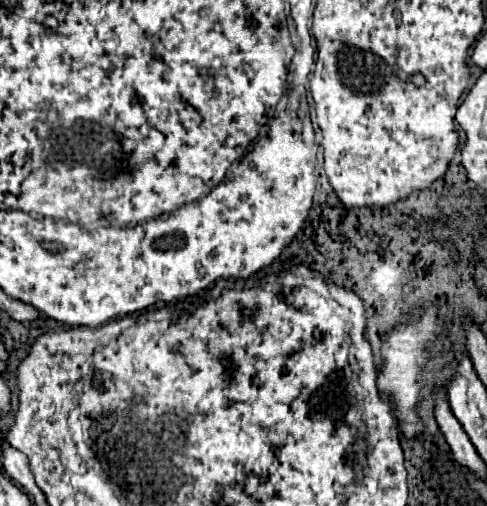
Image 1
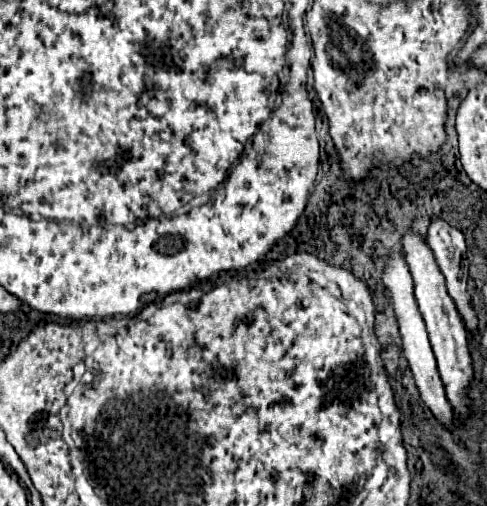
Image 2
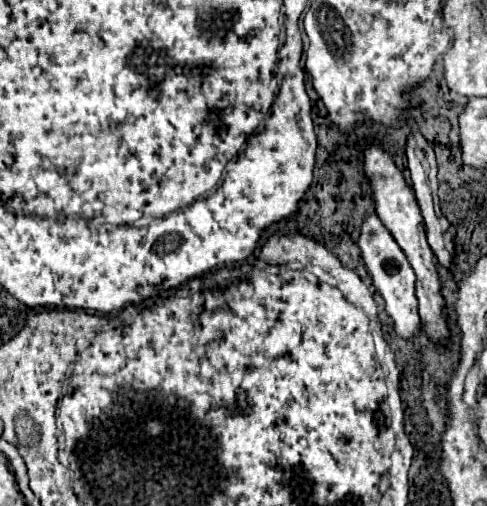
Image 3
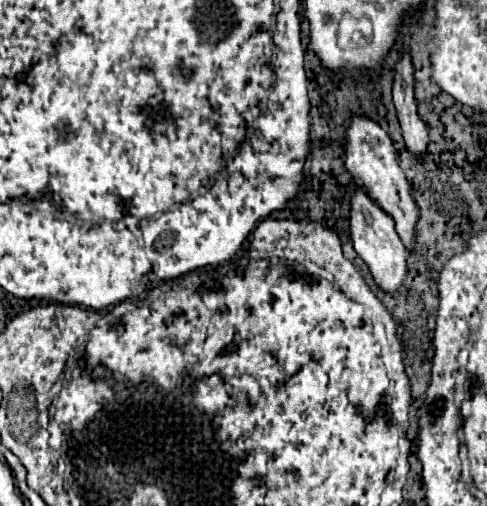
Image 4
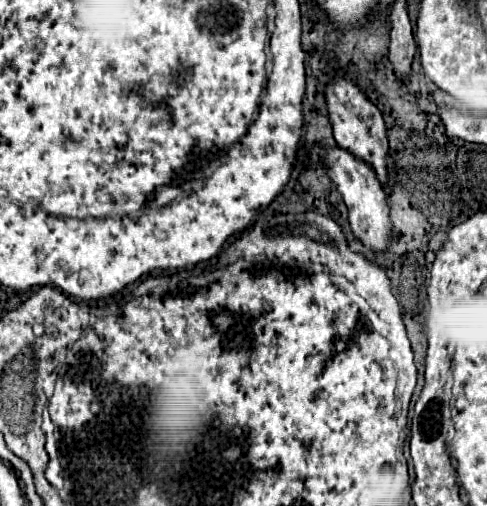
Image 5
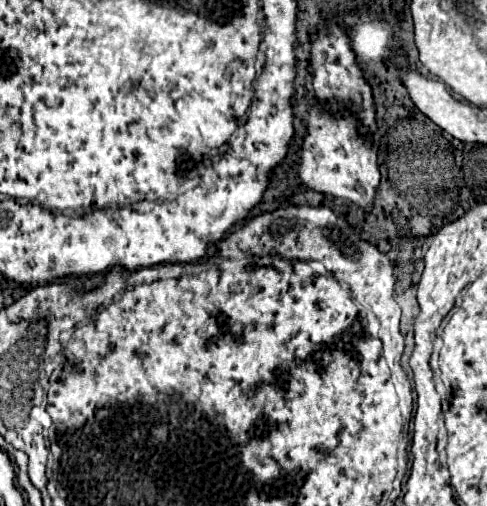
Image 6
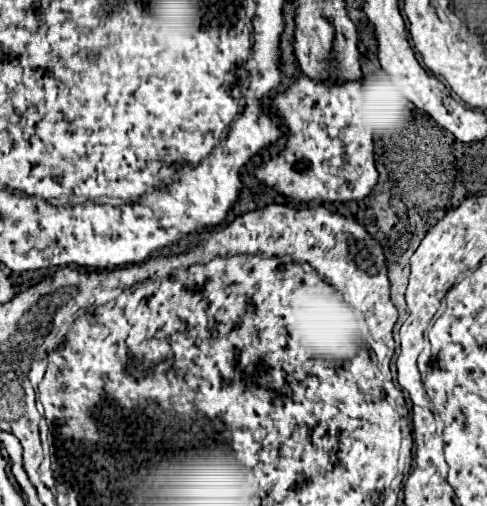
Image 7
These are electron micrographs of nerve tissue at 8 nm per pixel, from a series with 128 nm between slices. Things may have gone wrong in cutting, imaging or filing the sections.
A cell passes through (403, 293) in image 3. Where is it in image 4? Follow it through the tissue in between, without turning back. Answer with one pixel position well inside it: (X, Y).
(373, 233)

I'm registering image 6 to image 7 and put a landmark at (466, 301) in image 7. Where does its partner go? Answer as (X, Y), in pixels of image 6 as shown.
(466, 301)

